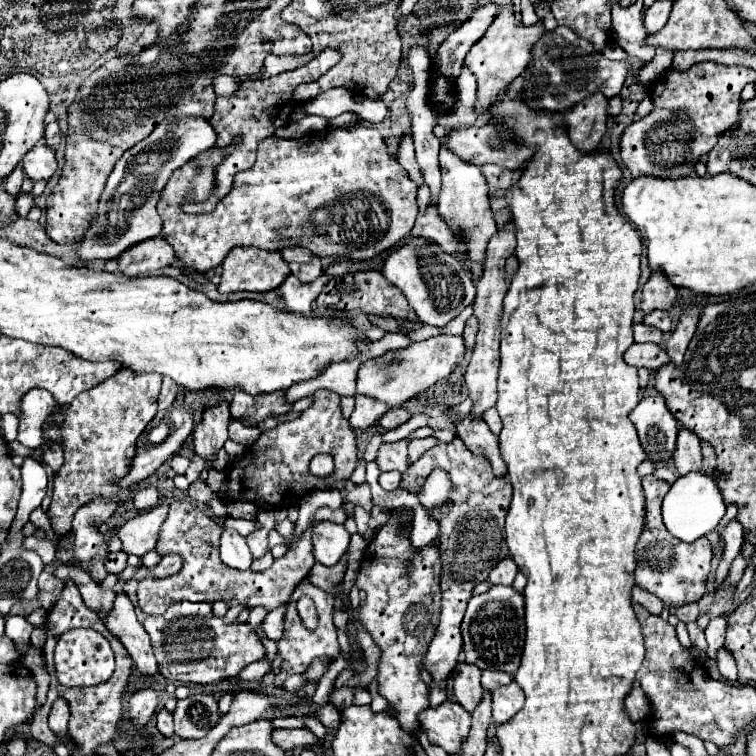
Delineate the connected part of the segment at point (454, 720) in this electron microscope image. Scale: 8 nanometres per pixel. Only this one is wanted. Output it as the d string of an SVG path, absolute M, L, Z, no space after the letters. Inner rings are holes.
M453 700L423 710L417 720L429 742L441 746L447 754L457 754L457 750L461 750L461 742L467 738L471 728L471 714Z

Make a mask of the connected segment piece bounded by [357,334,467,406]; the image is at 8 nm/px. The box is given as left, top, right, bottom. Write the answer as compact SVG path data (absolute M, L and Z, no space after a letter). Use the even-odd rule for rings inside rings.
M439 334L439 336L429 338L425 342L409 344L407 348L393 350L393 352L379 356L379 358L367 360L359 366L357 394L377 398L381 402L387 402L389 406L401 406L403 402L407 402L415 394L425 392L429 386L447 378L457 368L457 364L463 360L465 350L467 348L465 348L465 342L461 336Z

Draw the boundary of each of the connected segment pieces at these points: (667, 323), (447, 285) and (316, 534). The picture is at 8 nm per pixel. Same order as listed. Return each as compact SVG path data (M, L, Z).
M653 310L653 312L649 312L643 322L647 326L655 326L661 332L671 332L671 326L673 326L671 318L669 318L669 314L665 310Z
M409 238L407 244L391 250L383 264L383 276L405 294L409 306L415 310L423 324L437 328L449 324L463 308L471 306L475 300L475 284L471 274L463 270L463 264L439 250L439 246L425 242L423 238Z
M335 522L313 524L313 556L323 566L333 566L345 554L351 534L345 526Z

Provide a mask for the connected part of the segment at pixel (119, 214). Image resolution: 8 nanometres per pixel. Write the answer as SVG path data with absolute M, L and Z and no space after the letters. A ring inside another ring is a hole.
M185 118L161 122L153 130L153 134L129 148L121 156L121 162L117 162L113 174L105 184L105 190L99 198L97 218L83 232L83 240L77 244L79 258L83 262L119 258L127 248L143 240L161 236L163 222L157 214L161 190L165 188L169 176L177 168L193 160L197 154L209 150L215 144L215 140L217 134L205 118Z

